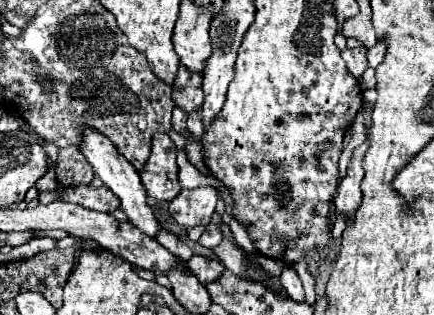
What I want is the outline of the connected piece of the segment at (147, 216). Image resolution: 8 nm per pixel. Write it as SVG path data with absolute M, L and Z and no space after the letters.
M85 131L85 139L81 139L79 149L85 155L85 159L89 159L89 165L93 167L95 175L121 199L121 209L127 213L129 221L135 227L139 227L145 235L155 237L159 231L159 223L157 223L151 207L147 205L147 193L143 189L137 169L131 163L125 163L125 159L121 159L121 153L117 151L117 147L113 147L113 143L109 139L105 139L105 135L101 135L99 131Z

